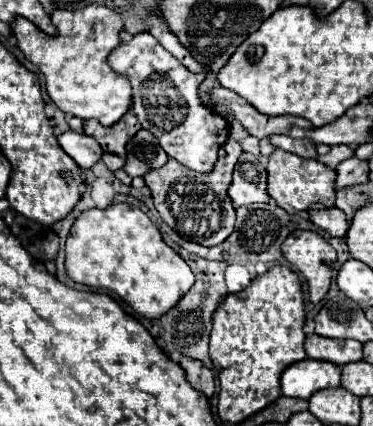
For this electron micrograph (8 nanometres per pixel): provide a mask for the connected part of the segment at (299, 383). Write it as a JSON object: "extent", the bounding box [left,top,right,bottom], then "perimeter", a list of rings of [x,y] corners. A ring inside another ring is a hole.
{"extent":[282,359,340,399],"perimeter":[[[302,359],[292,363],[282,373],[282,393],[288,397],[308,399],[314,391],[340,385],[340,367],[330,361]]]}

